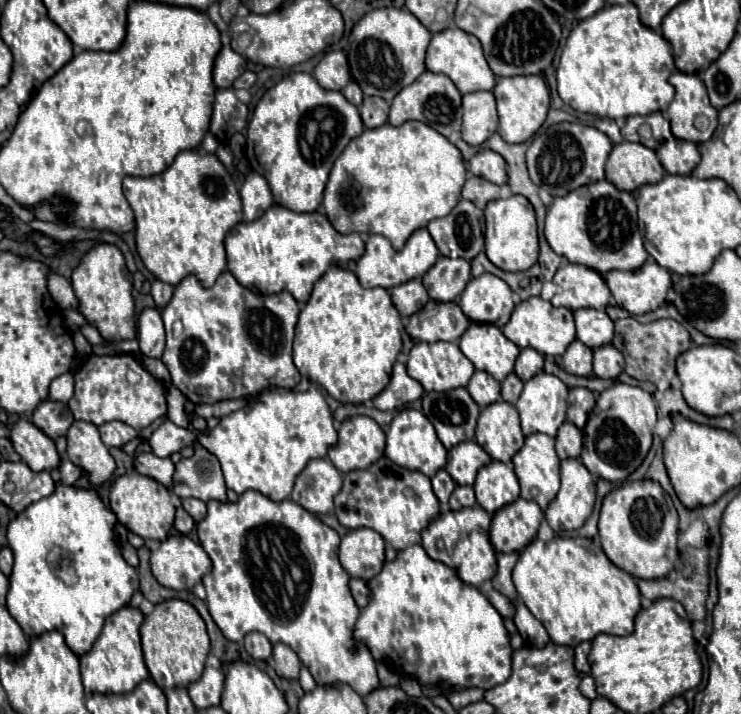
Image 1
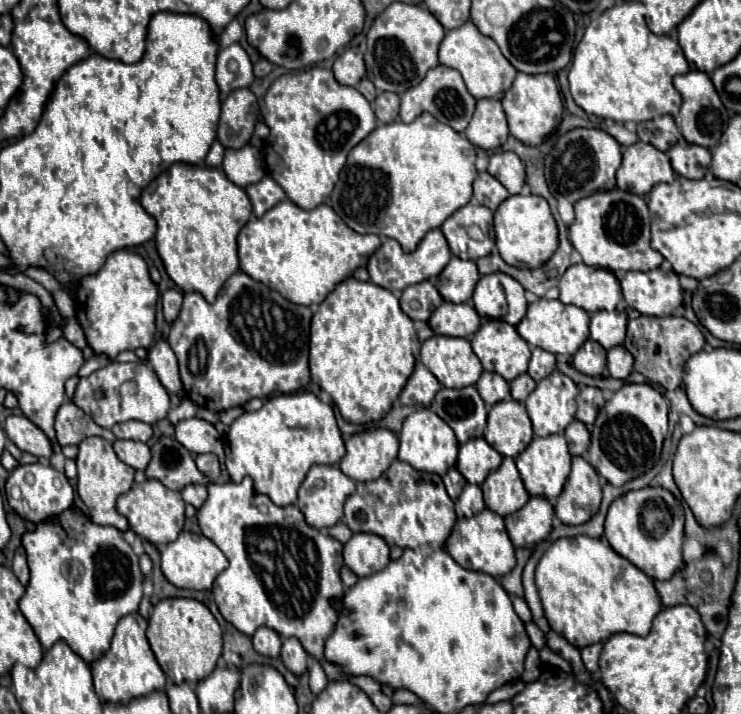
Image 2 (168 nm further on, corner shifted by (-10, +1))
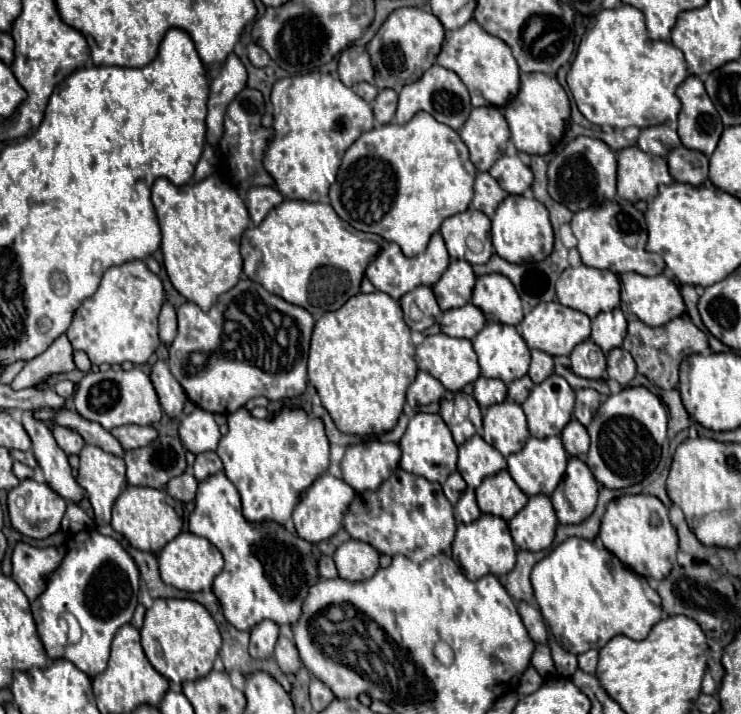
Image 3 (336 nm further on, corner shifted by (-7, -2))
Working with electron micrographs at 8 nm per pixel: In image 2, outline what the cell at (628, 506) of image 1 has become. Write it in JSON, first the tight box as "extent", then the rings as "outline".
{"extent":[606,487,684,579],"outline":[[[644,487],[614,499],[606,515],[606,539],[612,549],[644,571],[650,579],[670,579],[682,567],[684,511],[664,487]]]}

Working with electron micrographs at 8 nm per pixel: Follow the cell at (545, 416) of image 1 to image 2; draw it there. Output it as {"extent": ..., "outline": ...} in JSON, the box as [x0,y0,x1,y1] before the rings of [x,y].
{"extent":[524,371,576,435],"outline":[[[560,371],[544,377],[530,397],[524,401],[528,409],[528,417],[534,427],[534,435],[562,435],[566,425],[576,415],[576,383]]]}

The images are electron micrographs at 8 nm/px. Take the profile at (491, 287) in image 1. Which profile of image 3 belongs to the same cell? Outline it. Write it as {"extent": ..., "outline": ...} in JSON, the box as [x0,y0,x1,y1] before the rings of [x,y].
{"extent":[471,274,523,324],"outline":[[[503,274],[479,276],[471,302],[481,308],[489,322],[519,324],[523,320],[521,298],[511,280],[507,280]]]}

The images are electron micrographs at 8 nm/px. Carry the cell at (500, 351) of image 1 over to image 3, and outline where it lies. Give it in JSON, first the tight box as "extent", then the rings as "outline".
{"extent":[473,324,529,384],"outline":[[[487,324],[473,338],[473,348],[479,356],[481,376],[499,378],[509,384],[529,370],[529,348],[515,326]]]}

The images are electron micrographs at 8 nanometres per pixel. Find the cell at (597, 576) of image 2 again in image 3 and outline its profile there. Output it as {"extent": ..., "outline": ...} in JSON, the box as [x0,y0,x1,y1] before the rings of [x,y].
{"extent":[531,537,661,654],"outline":[[[599,537],[594,541],[567,538],[549,556],[535,564],[531,584],[555,642],[571,654],[603,648],[617,634],[643,640],[661,620],[659,594],[645,578],[637,576],[621,564],[619,558],[605,550]]]}

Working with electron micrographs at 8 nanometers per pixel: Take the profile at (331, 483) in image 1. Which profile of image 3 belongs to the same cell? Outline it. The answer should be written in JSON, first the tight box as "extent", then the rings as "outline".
{"extent":[293,474,355,544],"outline":[[[323,474],[319,476],[303,494],[303,500],[297,504],[295,512],[293,512],[293,524],[295,524],[295,532],[299,538],[307,540],[309,544],[319,544],[323,540],[329,540],[331,536],[335,536],[339,532],[339,528],[343,526],[343,516],[351,504],[351,500],[355,498],[355,492],[349,484],[345,484],[343,480],[331,476],[331,474]]]}

